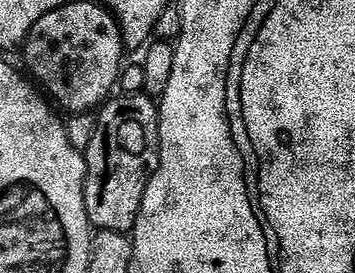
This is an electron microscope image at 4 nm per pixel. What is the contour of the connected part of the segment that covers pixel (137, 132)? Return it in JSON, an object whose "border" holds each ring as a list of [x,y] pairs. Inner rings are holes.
{"border":[[[119,95],[108,100],[98,110],[95,134],[85,150],[85,176],[83,178],[83,212],[96,230],[108,233],[130,234],[135,228],[139,203],[143,200],[145,182],[149,177],[147,156],[154,154],[159,140],[157,105],[147,95]]]}

